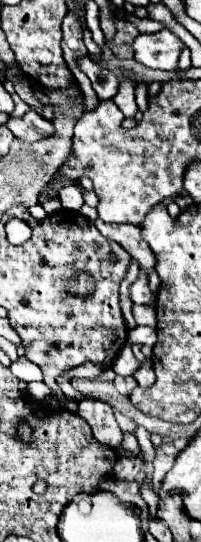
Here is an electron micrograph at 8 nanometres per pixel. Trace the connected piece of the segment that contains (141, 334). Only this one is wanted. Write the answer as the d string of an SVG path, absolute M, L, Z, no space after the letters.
M137 326L128 333L128 342L133 345L140 343L142 345L154 346L157 341L156 328L148 326Z

